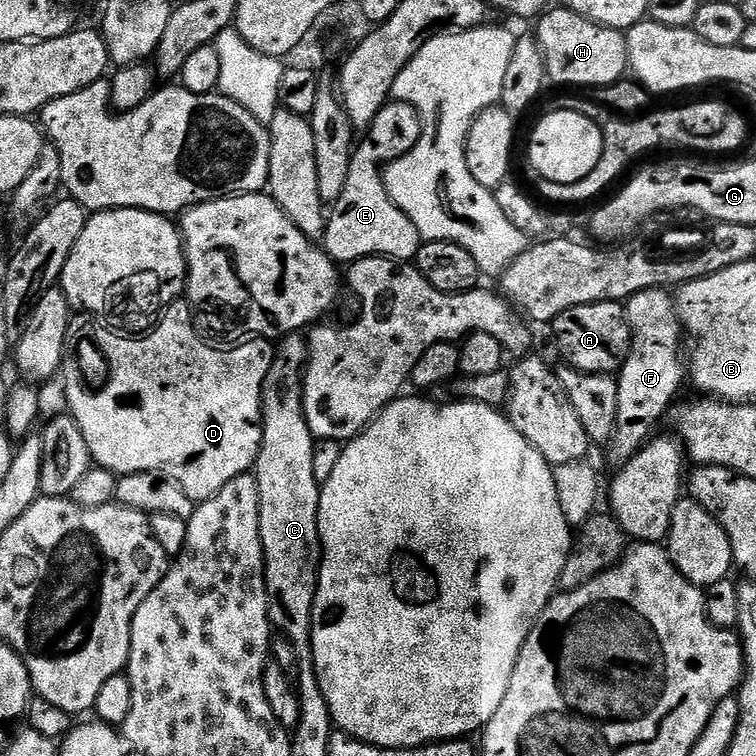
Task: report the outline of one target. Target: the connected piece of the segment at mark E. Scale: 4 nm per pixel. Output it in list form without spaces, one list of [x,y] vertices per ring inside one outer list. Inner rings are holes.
[[[389,102],[384,105],[372,125],[363,133],[364,141],[361,144],[359,141],[355,145],[350,162],[350,174],[346,178],[342,198],[338,198],[331,205],[328,225],[322,241],[324,251],[328,253],[330,259],[336,261],[337,265],[347,266],[367,256],[387,256],[389,260],[401,262],[415,261],[422,241],[414,222],[410,222],[410,218],[406,218],[406,214],[402,214],[402,210],[398,210],[398,206],[390,198],[384,185],[384,167],[394,160],[410,154],[421,134],[420,111],[409,104]]]

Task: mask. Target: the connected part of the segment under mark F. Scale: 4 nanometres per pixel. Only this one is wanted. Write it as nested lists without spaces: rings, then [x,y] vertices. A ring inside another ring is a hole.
[[[651,288],[634,294],[626,301],[626,315],[632,327],[632,345],[616,380],[618,418],[616,432],[607,449],[609,458],[616,466],[623,466],[634,459],[655,433],[652,431],[663,418],[664,411],[673,407],[672,399],[679,394],[680,387],[686,384],[686,364],[682,359],[682,325],[675,299],[663,288]]]

